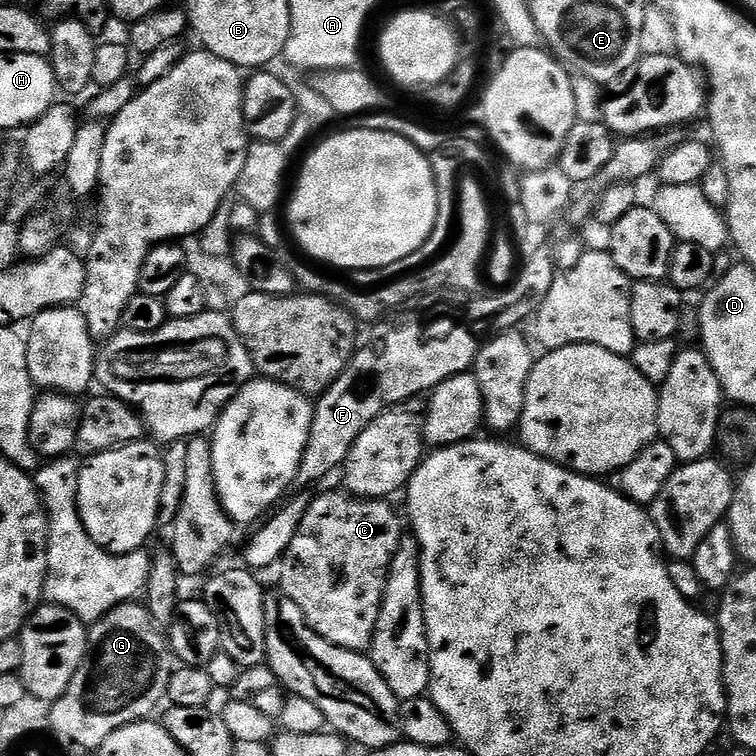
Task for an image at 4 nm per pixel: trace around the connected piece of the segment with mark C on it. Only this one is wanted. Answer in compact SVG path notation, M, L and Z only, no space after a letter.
M347 491L324 492L317 500L309 503L306 514L298 526L294 542L286 550L279 565L279 591L289 596L302 610L304 621L322 638L334 646L351 652L367 653L372 646L374 630L378 622L380 607L384 601L384 583L388 580L388 571L394 554L400 545L402 516L391 508L387 499L361 500Z

